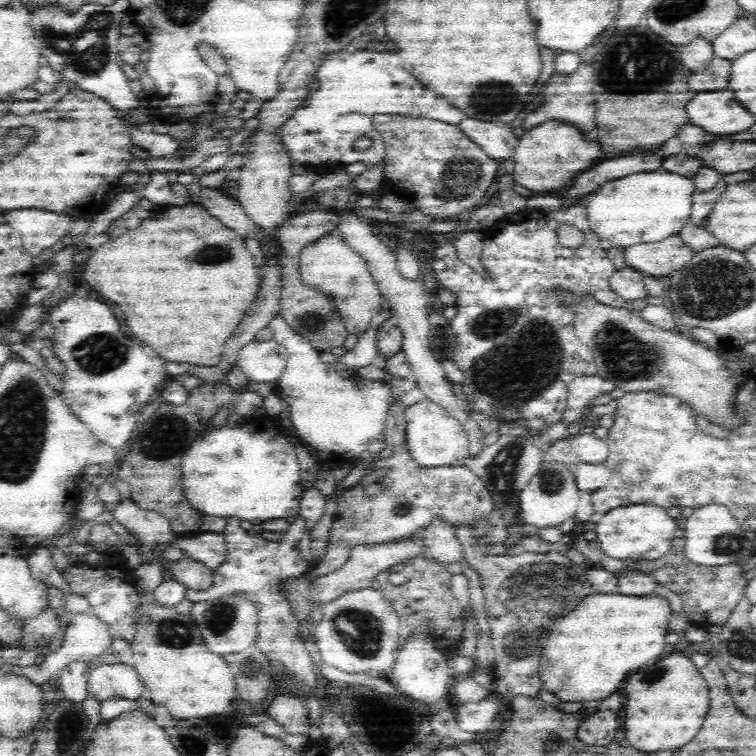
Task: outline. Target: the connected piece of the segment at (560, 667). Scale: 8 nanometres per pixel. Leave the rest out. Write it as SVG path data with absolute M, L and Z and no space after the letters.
M596 593L585 596L577 605L574 610L566 613L566 616L562 616L554 630L549 631L543 638L542 648L540 650L540 678L542 688L550 691L554 696L557 696L561 702L586 702L587 700L602 700L606 696L610 696L612 692L616 692L616 688L624 682L624 680L618 680L618 678L624 678L626 674L630 672L636 672L638 668L646 666L646 664L656 664L658 660L664 658L664 648L666 648L666 634L668 634L668 622L671 616L670 603L658 595L644 595L644 596L628 596L622 593Z

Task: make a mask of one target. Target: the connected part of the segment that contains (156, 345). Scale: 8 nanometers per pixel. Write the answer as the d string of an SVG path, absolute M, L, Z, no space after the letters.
M194 201L184 206L163 208L162 213L156 214L164 216L158 216L158 220L144 220L136 230L128 230L120 238L86 254L83 280L104 300L118 304L130 332L164 360L214 366L221 359L222 344L234 334L261 288L257 257L246 249L241 236Z

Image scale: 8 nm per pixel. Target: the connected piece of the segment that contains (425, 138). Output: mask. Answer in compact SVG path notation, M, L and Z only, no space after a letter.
M376 116L374 120L380 136L386 146L384 158L384 178L390 182L394 194L408 194L416 204L416 210L431 220L463 220L472 212L472 208L484 204L488 186L498 176L498 164L490 158L478 144L470 140L458 126L442 124L438 120L412 120L404 116Z

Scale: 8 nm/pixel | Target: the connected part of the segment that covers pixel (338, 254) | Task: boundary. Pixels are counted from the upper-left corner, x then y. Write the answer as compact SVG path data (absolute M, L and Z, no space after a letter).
M337 228L304 248L300 256L299 272L303 284L316 288L333 299L334 308L343 319L345 330L349 334L358 337L362 335L370 326L372 318L384 310L383 297L374 276L368 271L366 261L352 251Z

